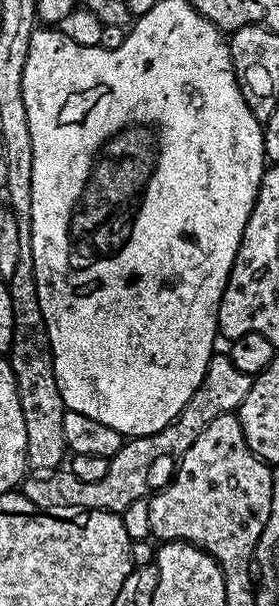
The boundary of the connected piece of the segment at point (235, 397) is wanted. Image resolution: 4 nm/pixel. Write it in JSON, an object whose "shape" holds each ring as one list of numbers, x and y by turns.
{"shape":[[215,354,210,357,200,386,194,391,192,398,188,398,184,410,180,410,176,419,156,434,127,439,123,443,122,449,116,455,109,457,108,474,104,474,104,478,100,478,100,482,80,482,80,478,76,478,76,474,72,474,69,470,55,470,49,474,35,475,33,477,35,480,30,480,31,478,23,479,20,491,37,508,43,510,86,508,85,510,90,512,117,512,121,514,125,508,132,506,132,502,147,499,160,491,166,484,169,484,178,467,178,461,188,450,188,446,192,446,192,442,196,442,196,438,200,438,200,434,204,434,204,430,208,430,208,425,215,418,220,418,220,414,237,413,238,407,242,405,244,398,248,398,248,390,252,390,253,385,254,377,244,374,244,370,237,368,229,354,222,354,222,356]]}

